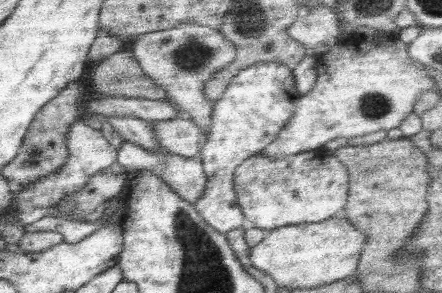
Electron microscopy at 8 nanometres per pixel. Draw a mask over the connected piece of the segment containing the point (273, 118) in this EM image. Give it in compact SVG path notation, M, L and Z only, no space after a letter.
M268 62L244 68L234 80L230 80L224 94L216 101L210 132L206 134L204 146L199 148L198 153L206 173L205 194L193 208L217 232L226 234L248 225L234 191L234 169L248 157L260 153L276 138L280 129L294 115L298 97L300 94L292 74L278 62Z

